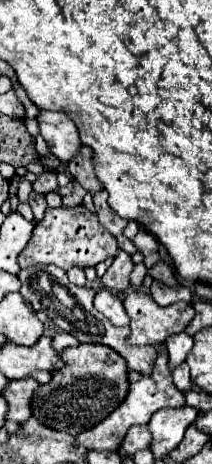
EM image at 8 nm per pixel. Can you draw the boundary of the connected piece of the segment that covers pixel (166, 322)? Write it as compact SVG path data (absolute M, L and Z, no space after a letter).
M130 291L124 297L126 313L130 315L130 343L152 345L162 343L170 335L180 333L194 317L192 303L172 303L160 307L146 291Z

